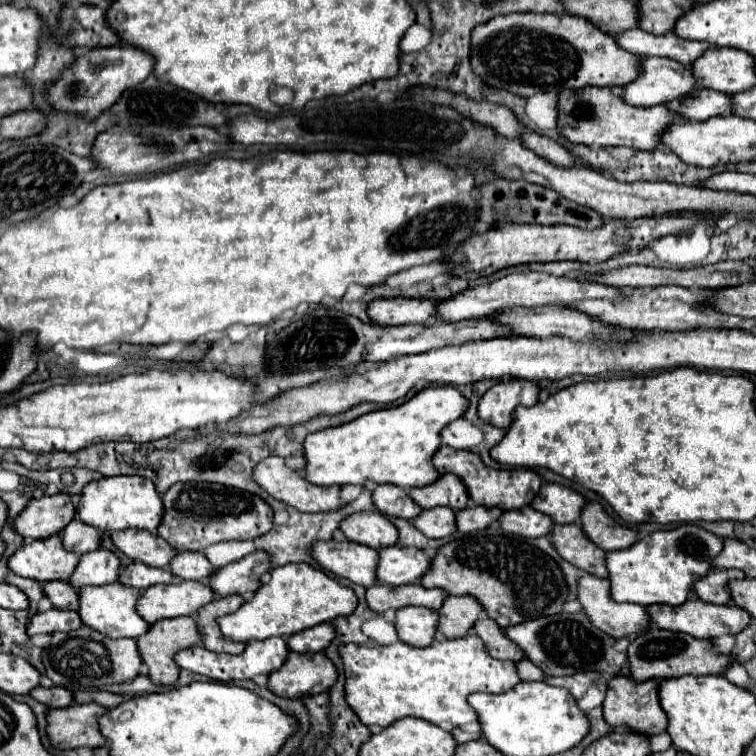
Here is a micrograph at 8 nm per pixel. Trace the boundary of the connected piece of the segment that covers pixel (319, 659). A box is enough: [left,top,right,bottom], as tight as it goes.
[270,653,338,697]

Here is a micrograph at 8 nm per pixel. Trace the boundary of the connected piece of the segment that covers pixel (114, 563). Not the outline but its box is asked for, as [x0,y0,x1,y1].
[70,549,122,587]

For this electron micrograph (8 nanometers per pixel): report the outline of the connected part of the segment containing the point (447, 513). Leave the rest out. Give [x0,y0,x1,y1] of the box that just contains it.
[412,507,456,539]

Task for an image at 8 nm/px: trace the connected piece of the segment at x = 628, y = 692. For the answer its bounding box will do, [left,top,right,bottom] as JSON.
[602,675,668,735]

